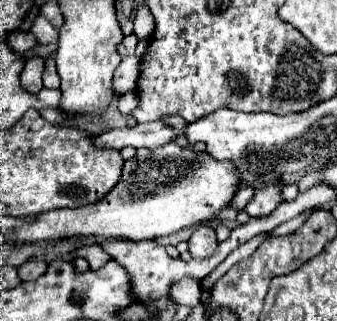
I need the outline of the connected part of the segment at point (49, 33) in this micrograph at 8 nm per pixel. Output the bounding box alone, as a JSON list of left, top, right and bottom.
[29,17,57,43]

